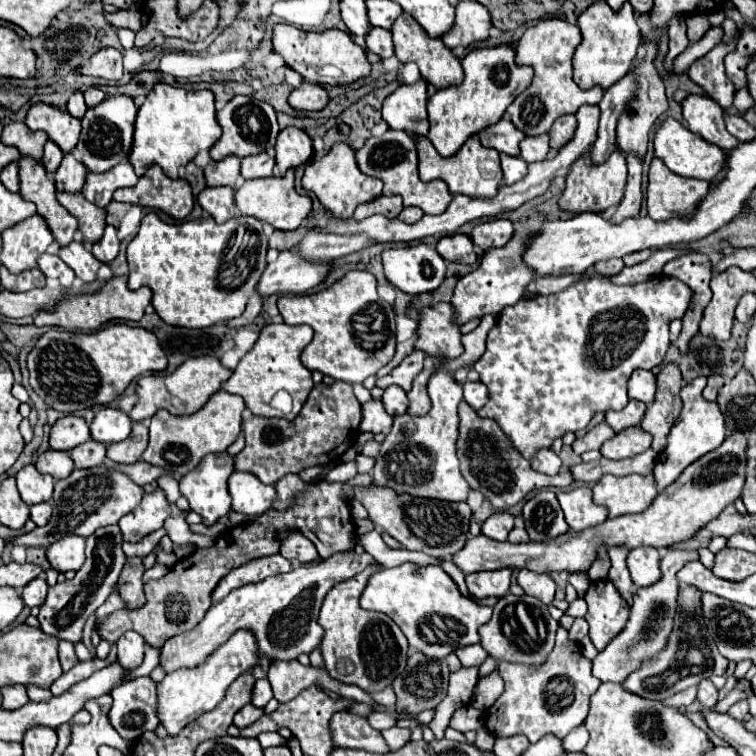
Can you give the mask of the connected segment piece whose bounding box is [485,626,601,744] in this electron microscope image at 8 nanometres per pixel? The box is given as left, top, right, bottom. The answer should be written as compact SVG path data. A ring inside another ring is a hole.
M563 626L556 632L553 652L541 666L499 662L497 670L505 682L505 692L489 708L485 726L493 736L523 734L531 744L539 742L545 734L565 738L575 726L583 724L589 712L589 698L601 684L591 674L591 660L581 654L579 644L569 640Z

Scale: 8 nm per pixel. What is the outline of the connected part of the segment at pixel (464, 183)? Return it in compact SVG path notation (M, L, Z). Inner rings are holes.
M471 136L463 148L451 156L443 158L437 154L433 144L427 138L417 140L419 150L419 176L423 182L443 180L449 186L451 194L465 194L469 198L491 198L501 186L501 166L499 166L499 152L491 148L483 148L479 136Z

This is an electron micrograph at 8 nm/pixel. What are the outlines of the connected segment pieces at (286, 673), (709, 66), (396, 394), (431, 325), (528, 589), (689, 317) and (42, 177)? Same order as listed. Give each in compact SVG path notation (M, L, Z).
M297 660L291 662L273 662L269 668L269 682L273 692L277 694L279 702L289 702L293 700L301 690L319 684L343 698L353 698L357 702L367 702L367 704L375 704L371 700L371 696L357 688L357 686L349 686L343 682L337 682L329 676L329 672L325 672L325 668L317 670L313 666L303 666Z
M733 40L731 44L717 44L707 56L693 62L687 72L689 78L723 108L723 112L729 112L729 108L733 106L733 82L725 74L723 58L729 54L729 50L735 48L735 42L737 40Z
M391 386L391 388L385 390L385 394L383 394L383 408L385 408L385 412L389 416L405 414L407 406L409 406L409 400L407 400L407 394L403 392L403 388Z
M437 302L433 306L421 308L417 340L413 348L443 360L459 358L463 354L461 332L451 318L453 318L453 310L449 304Z
M521 570L517 576L519 586L525 590L525 594L539 598L543 604L551 604L555 598L555 582L549 574L535 574L529 570Z
M699 252L683 254L683 256L667 262L663 266L663 274L669 274L669 276L675 276L677 280L683 280L683 284L687 284L691 290L695 290L695 296L691 296L691 304L689 304L685 316L681 318L683 330L681 330L679 340L677 340L677 348L681 352L687 352L687 344L699 332L701 314L711 300L711 288L709 288L711 260Z
M33 158L19 160L19 178L21 178L21 198L37 206L37 214L45 218L55 242L67 246L73 242L77 230L77 220L57 202L55 184L47 176L45 168Z

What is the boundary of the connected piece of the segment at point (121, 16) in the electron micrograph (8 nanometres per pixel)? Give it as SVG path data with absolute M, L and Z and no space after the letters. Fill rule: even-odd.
M135 4L128 10L117 10L113 13L104 14L107 22L113 24L115 28L129 28L133 32L141 30L141 15L142 12Z

